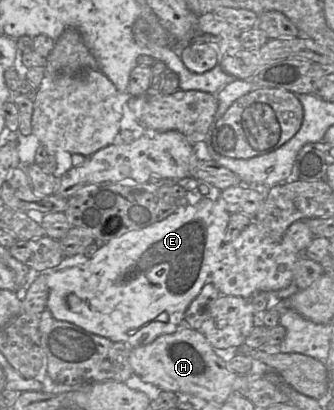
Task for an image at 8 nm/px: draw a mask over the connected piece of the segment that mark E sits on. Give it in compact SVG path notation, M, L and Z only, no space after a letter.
M204 196L197 204L184 205L160 222L154 223L143 229L127 232L119 237L111 239L100 246L92 257L85 257L83 254L78 254L64 258L58 266L40 272L46 274L49 288L47 309L61 321L78 324L95 334L102 335L120 344L128 345L133 349L144 347L154 341L160 340L164 336L179 330L184 325L190 324L190 304L199 295L204 285L207 282L211 282L214 278L214 271L220 259L220 247L224 241L229 217L230 213L222 206L220 199L211 200Z

